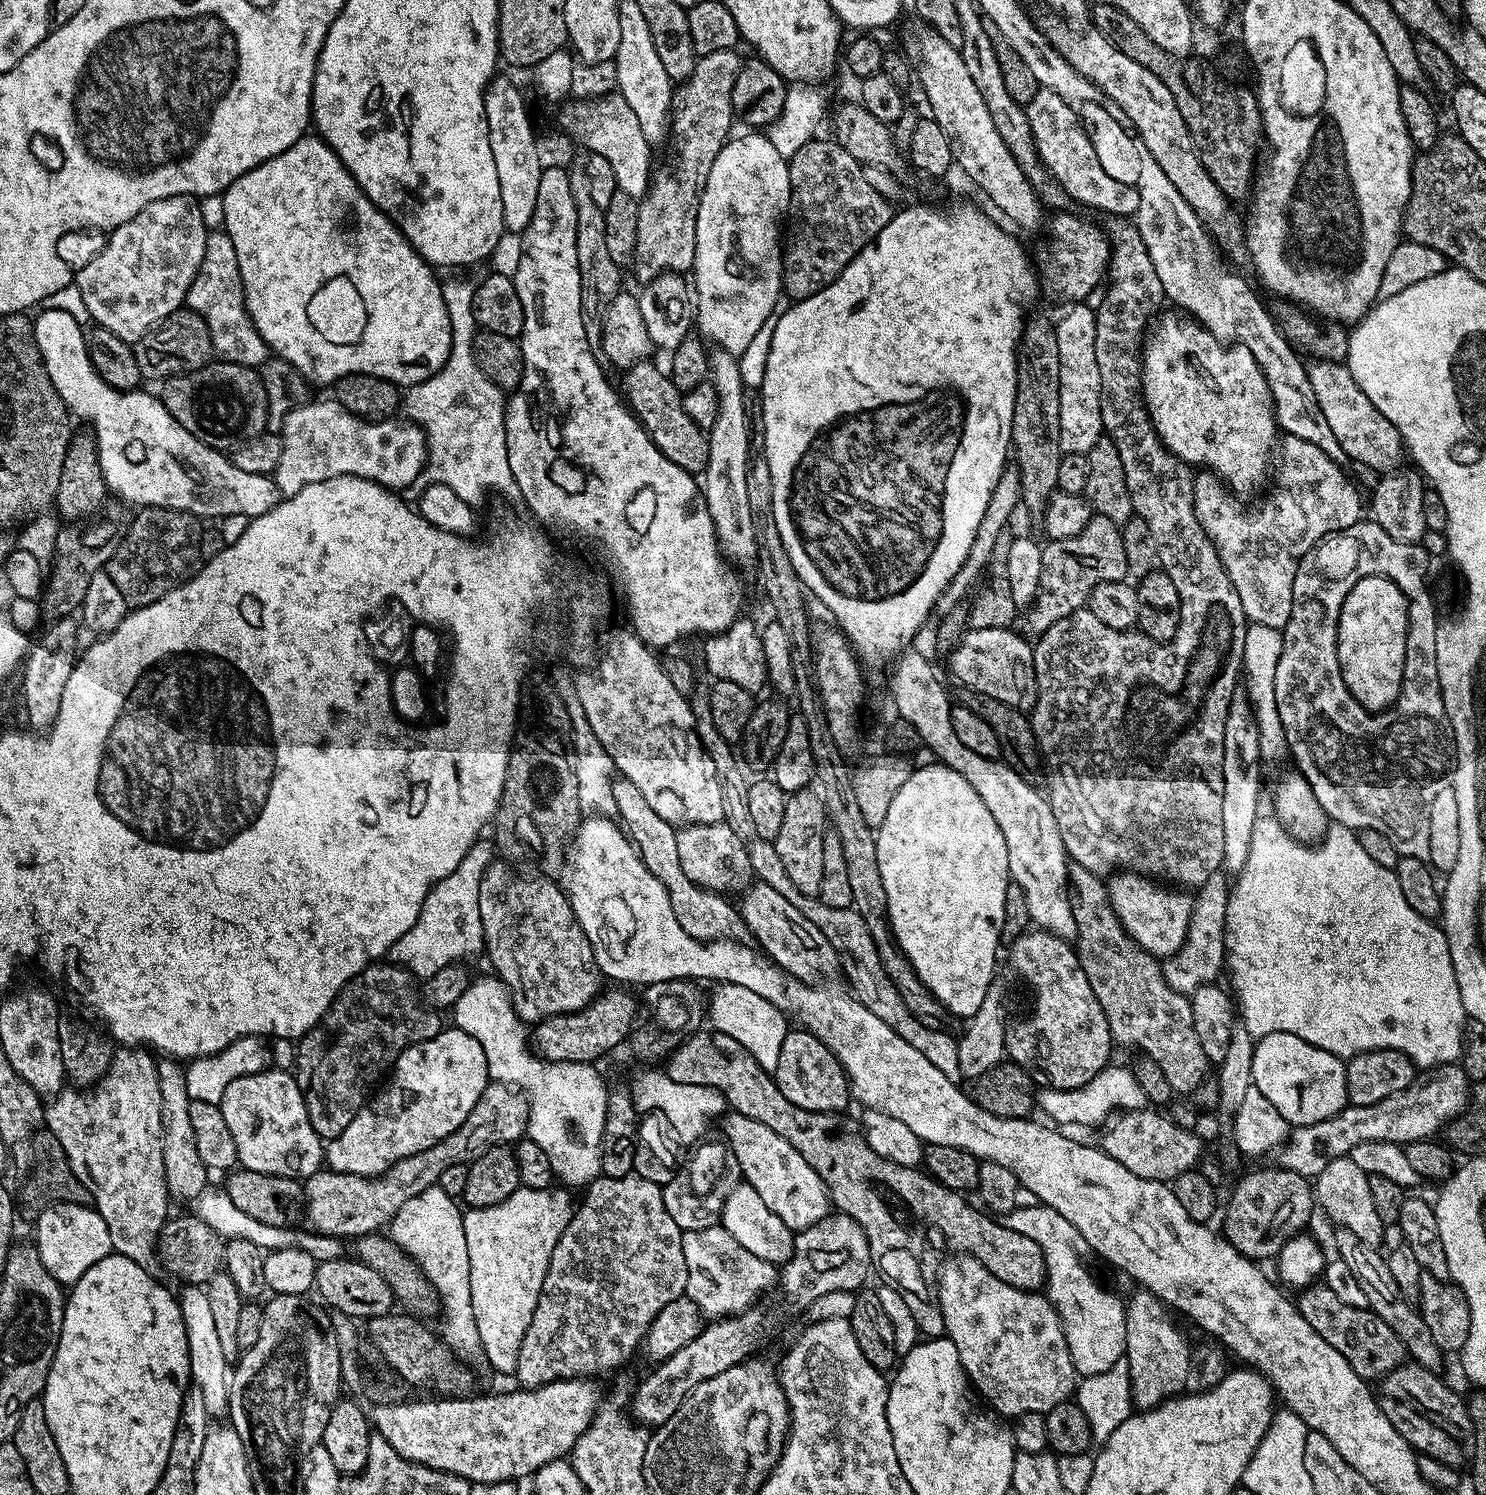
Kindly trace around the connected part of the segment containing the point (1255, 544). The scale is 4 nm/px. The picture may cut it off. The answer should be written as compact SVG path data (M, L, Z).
M1285 435L1283 439L1279 441L1278 464L1280 460L1280 473L1278 473L1277 476L1275 473L1274 484L1276 480L1276 489L1272 492L1272 500L1266 501L1264 508L1256 508L1253 512L1243 512L1243 510L1236 505L1237 497L1233 495L1233 493L1229 491L1229 489L1225 487L1215 475L1212 474L1200 474L1204 476L1197 475L1194 480L1194 487L1190 493L1190 499L1194 506L1194 510L1196 511L1198 522L1203 526L1204 533L1206 533L1209 540L1216 545L1216 551L1220 554L1220 560L1224 564L1226 574L1230 578L1230 582L1234 586L1234 590L1242 602L1242 610L1244 611L1245 617L1247 617L1251 623L1262 624L1264 626L1274 626L1281 630L1288 625L1288 619L1290 618L1292 599L1294 598L1294 578L1296 577L1296 571L1300 565L1300 559L1316 544L1320 543L1325 536L1330 535L1332 532L1341 532L1342 529L1354 526L1362 519L1362 512L1360 512L1360 496L1356 493L1355 486L1344 477L1343 470L1340 469L1339 466L1336 465L1318 445L1311 444L1310 441L1304 439L1305 437L1303 435Z

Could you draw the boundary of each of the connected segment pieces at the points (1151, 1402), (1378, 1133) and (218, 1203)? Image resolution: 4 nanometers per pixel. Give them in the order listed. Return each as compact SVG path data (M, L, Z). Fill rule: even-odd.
M1137 1291L1137 1296L1127 1301L1126 1307L1126 1359L1132 1383L1132 1402L1137 1409L1147 1410L1164 1403L1165 1400L1179 1396L1185 1391L1186 1370L1190 1370L1190 1354L1192 1348L1184 1337L1184 1332L1171 1320L1169 1309L1163 1300L1159 1300L1153 1292Z
M1459 1063L1441 1064L1437 1067L1421 1071L1414 1082L1406 1090L1398 1090L1398 1094L1390 1094L1390 1098L1382 1098L1382 1102L1374 1102L1370 1106L1358 1106L1353 1104L1346 1106L1338 1114L1326 1118L1322 1122L1313 1124L1301 1124L1291 1129L1288 1139L1278 1149L1279 1167L1286 1170L1294 1170L1296 1174L1302 1174L1309 1178L1315 1178L1330 1166L1338 1158L1349 1155L1354 1146L1359 1144L1381 1144L1390 1142L1401 1146L1414 1143L1418 1140L1426 1140L1435 1137L1436 1131L1443 1129L1445 1125L1460 1116L1468 1107L1470 1099L1470 1081L1464 1069Z
M214 1188L205 1189L203 1194L194 1202L194 1212L200 1220L206 1222L208 1226L225 1239L240 1237L244 1241L254 1243L254 1245L264 1249L266 1252L274 1249L300 1249L310 1254L317 1263L340 1260L346 1254L344 1252L345 1241L339 1237L322 1235L315 1230L307 1230L308 1232L298 1230L296 1226L284 1225L276 1227L255 1221L250 1215L238 1209L238 1206L231 1202L229 1196L220 1188L216 1188L216 1190Z

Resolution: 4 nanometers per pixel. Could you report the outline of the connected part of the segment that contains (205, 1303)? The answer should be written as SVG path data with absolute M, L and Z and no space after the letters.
M184 1286L178 1292L182 1322L186 1330L186 1346L192 1367L191 1379L198 1383L202 1392L202 1402L206 1402L209 1417L223 1417L228 1410L228 1389L230 1387L230 1361L222 1354L222 1345L218 1339L218 1329L214 1327L214 1317L210 1311L210 1298L200 1286Z

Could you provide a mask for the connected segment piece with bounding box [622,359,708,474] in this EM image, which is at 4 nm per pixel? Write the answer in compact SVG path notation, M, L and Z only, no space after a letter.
M651 359L640 360L623 373L623 397L633 416L648 431L649 438L656 443L658 450L666 454L670 462L682 466L682 470L693 474L703 473L708 464L708 438L705 429L699 428L686 414L682 403L682 393L676 388L669 373L662 367L655 368Z

